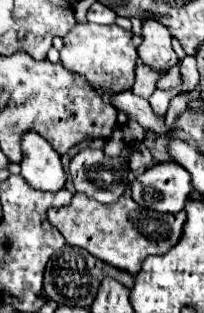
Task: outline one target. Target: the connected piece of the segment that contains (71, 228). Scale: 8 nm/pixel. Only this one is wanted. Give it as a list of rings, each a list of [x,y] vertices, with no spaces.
[[[75,193],[69,205],[57,209],[51,207],[47,211],[47,219],[55,229],[61,231],[69,245],[83,247],[85,251],[91,251],[91,255],[95,255],[97,259],[103,259],[113,267],[137,275],[147,255],[163,255],[179,241],[185,223],[185,211],[181,211],[179,215],[163,215],[139,207],[127,195],[121,195],[117,203],[105,205],[91,201],[83,193]]]

